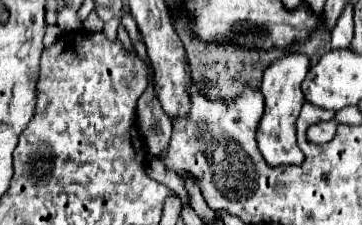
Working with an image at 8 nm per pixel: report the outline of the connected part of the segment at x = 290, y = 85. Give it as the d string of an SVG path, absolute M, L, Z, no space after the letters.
M291 53L291 55L283 55L281 59L273 61L263 73L261 93L265 97L265 113L263 113L259 131L257 131L257 143L259 143L259 151L263 153L265 161L273 167L275 165L301 165L305 161L303 151L297 147L295 123L305 103L301 83L307 77L309 67L311 67L311 59L307 55Z

